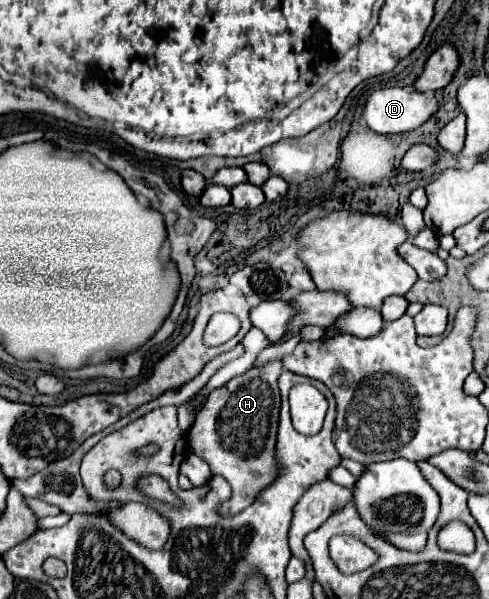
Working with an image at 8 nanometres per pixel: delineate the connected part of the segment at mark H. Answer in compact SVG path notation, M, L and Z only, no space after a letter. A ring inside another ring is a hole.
M271 360L231 378L225 386L209 394L205 408L197 414L195 424L189 430L193 454L209 462L211 472L221 474L233 486L233 497L218 508L223 516L239 514L247 508L277 474L273 458L281 406L277 378L281 372L281 360Z

